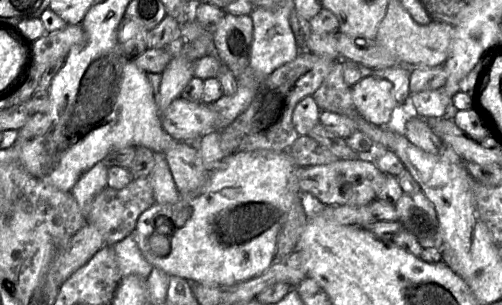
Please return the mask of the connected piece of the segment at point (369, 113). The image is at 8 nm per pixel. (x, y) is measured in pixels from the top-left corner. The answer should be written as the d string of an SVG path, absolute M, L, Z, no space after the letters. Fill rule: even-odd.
M370 75L353 85L351 93L355 109L365 120L386 127L397 106L388 80Z

